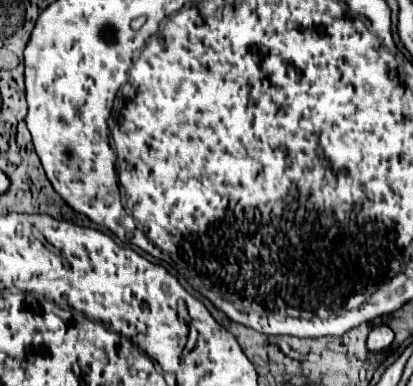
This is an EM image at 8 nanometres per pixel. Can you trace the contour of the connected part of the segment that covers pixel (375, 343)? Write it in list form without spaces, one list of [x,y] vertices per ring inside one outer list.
[[[376,326],[372,328],[372,332],[368,334],[368,340],[366,340],[366,348],[370,352],[380,352],[384,348],[388,348],[394,340],[394,332],[388,328],[388,326]]]

